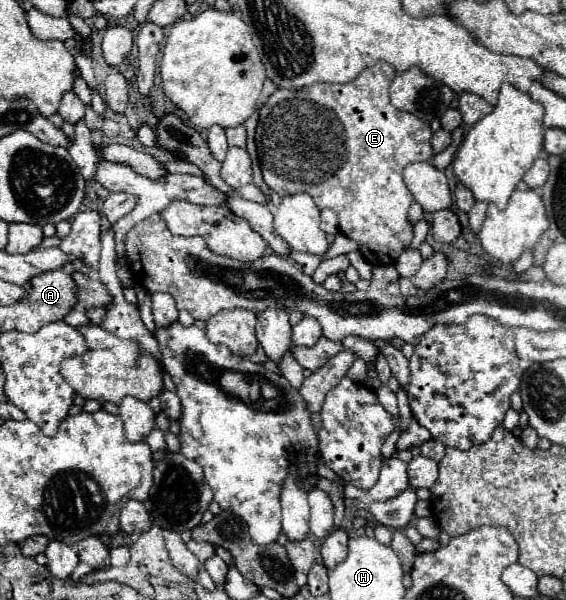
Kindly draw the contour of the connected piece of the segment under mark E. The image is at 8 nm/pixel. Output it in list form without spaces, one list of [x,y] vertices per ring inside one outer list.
[[[380,61],[364,69],[346,85],[314,83],[302,89],[276,89],[260,109],[256,127],[256,149],[264,183],[280,197],[308,193],[320,209],[336,211],[340,231],[358,243],[364,259],[372,265],[396,263],[398,255],[410,245],[412,225],[408,223],[406,213],[414,197],[402,181],[402,171],[408,163],[428,161],[432,157],[430,125],[390,103],[388,87],[394,75],[396,71]]]

